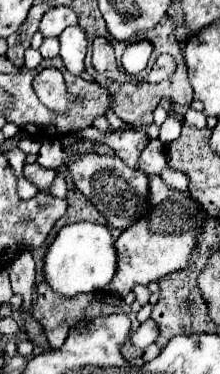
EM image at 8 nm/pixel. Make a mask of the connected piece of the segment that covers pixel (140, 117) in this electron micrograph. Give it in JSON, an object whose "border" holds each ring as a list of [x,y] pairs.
{"border":[[[174,39],[174,57],[176,57],[178,67],[176,67],[176,73],[174,73],[170,79],[166,79],[166,81],[162,81],[162,83],[158,83],[158,85],[150,85],[150,83],[146,83],[146,81],[138,81],[138,83],[122,83],[122,85],[118,87],[116,103],[114,103],[114,113],[116,113],[122,121],[126,121],[126,123],[130,123],[130,125],[150,125],[150,123],[152,123],[152,111],[158,107],[158,103],[160,103],[160,99],[162,99],[164,95],[172,97],[174,103],[176,103],[176,105],[182,105],[182,107],[188,107],[188,105],[192,103],[192,87],[190,87],[190,81],[188,81],[184,57],[182,57],[182,47],[180,47],[180,43],[176,43],[176,39]]]}

